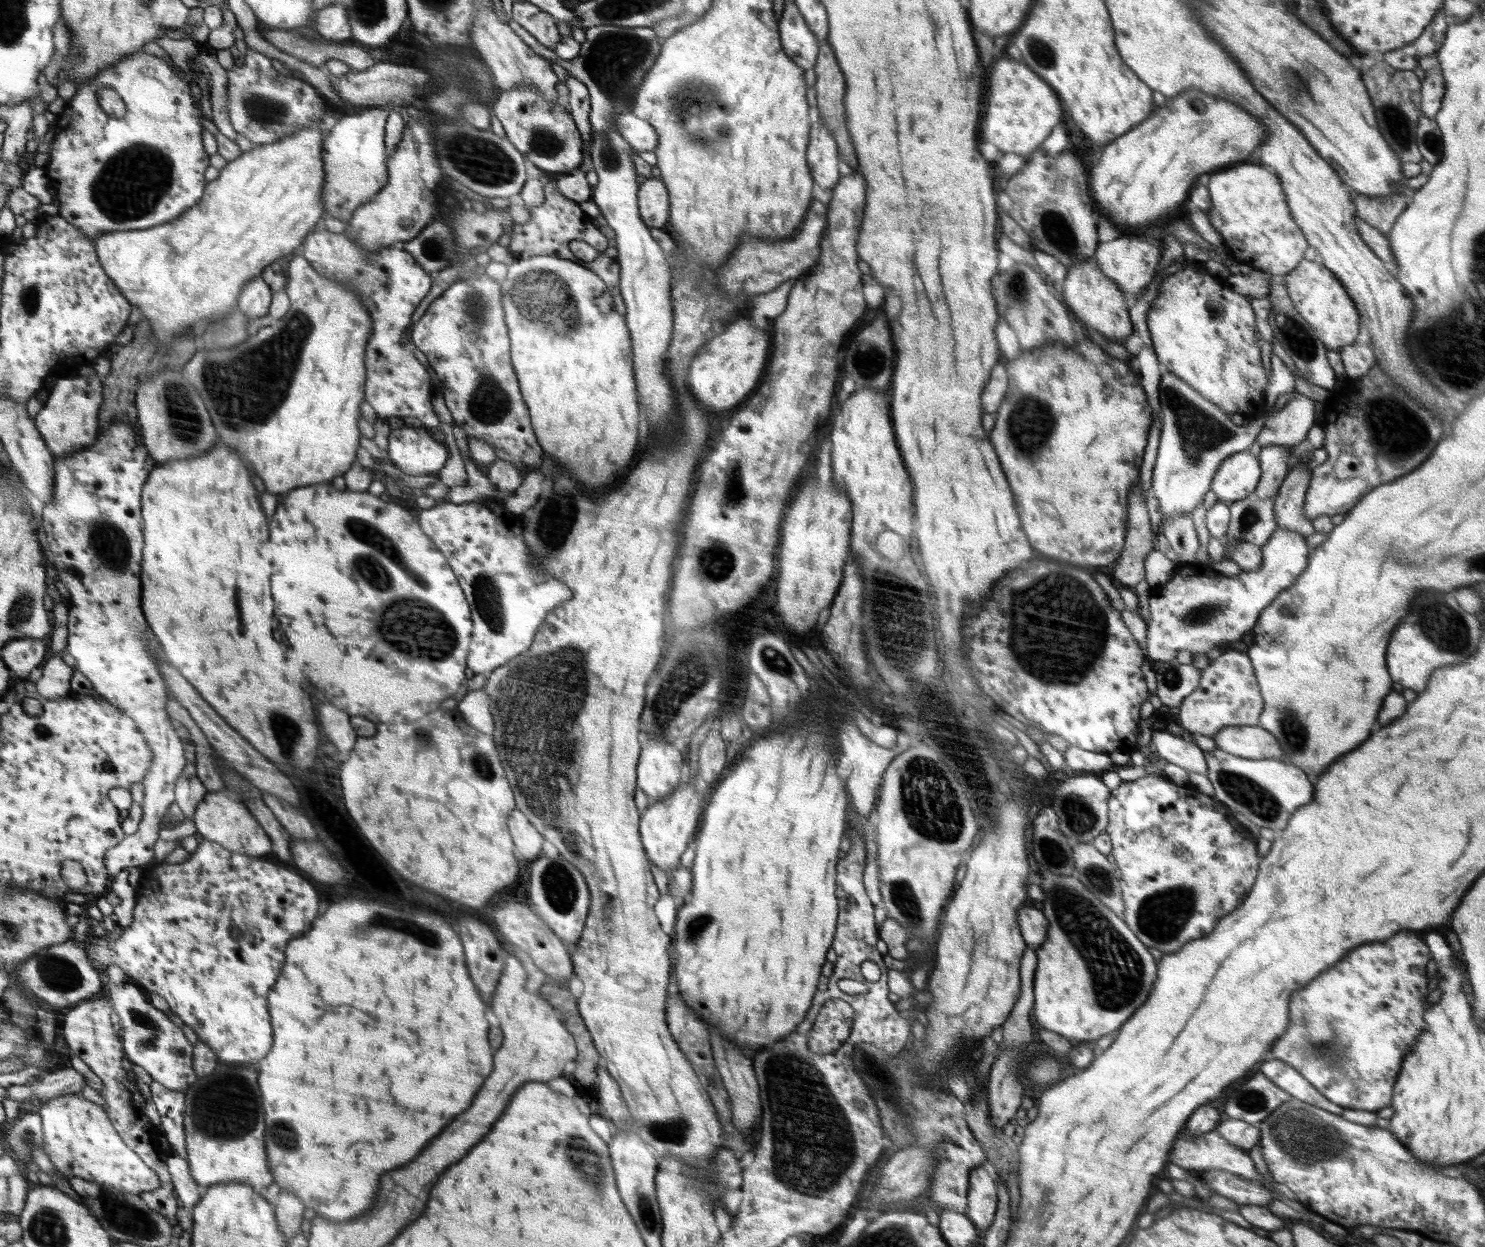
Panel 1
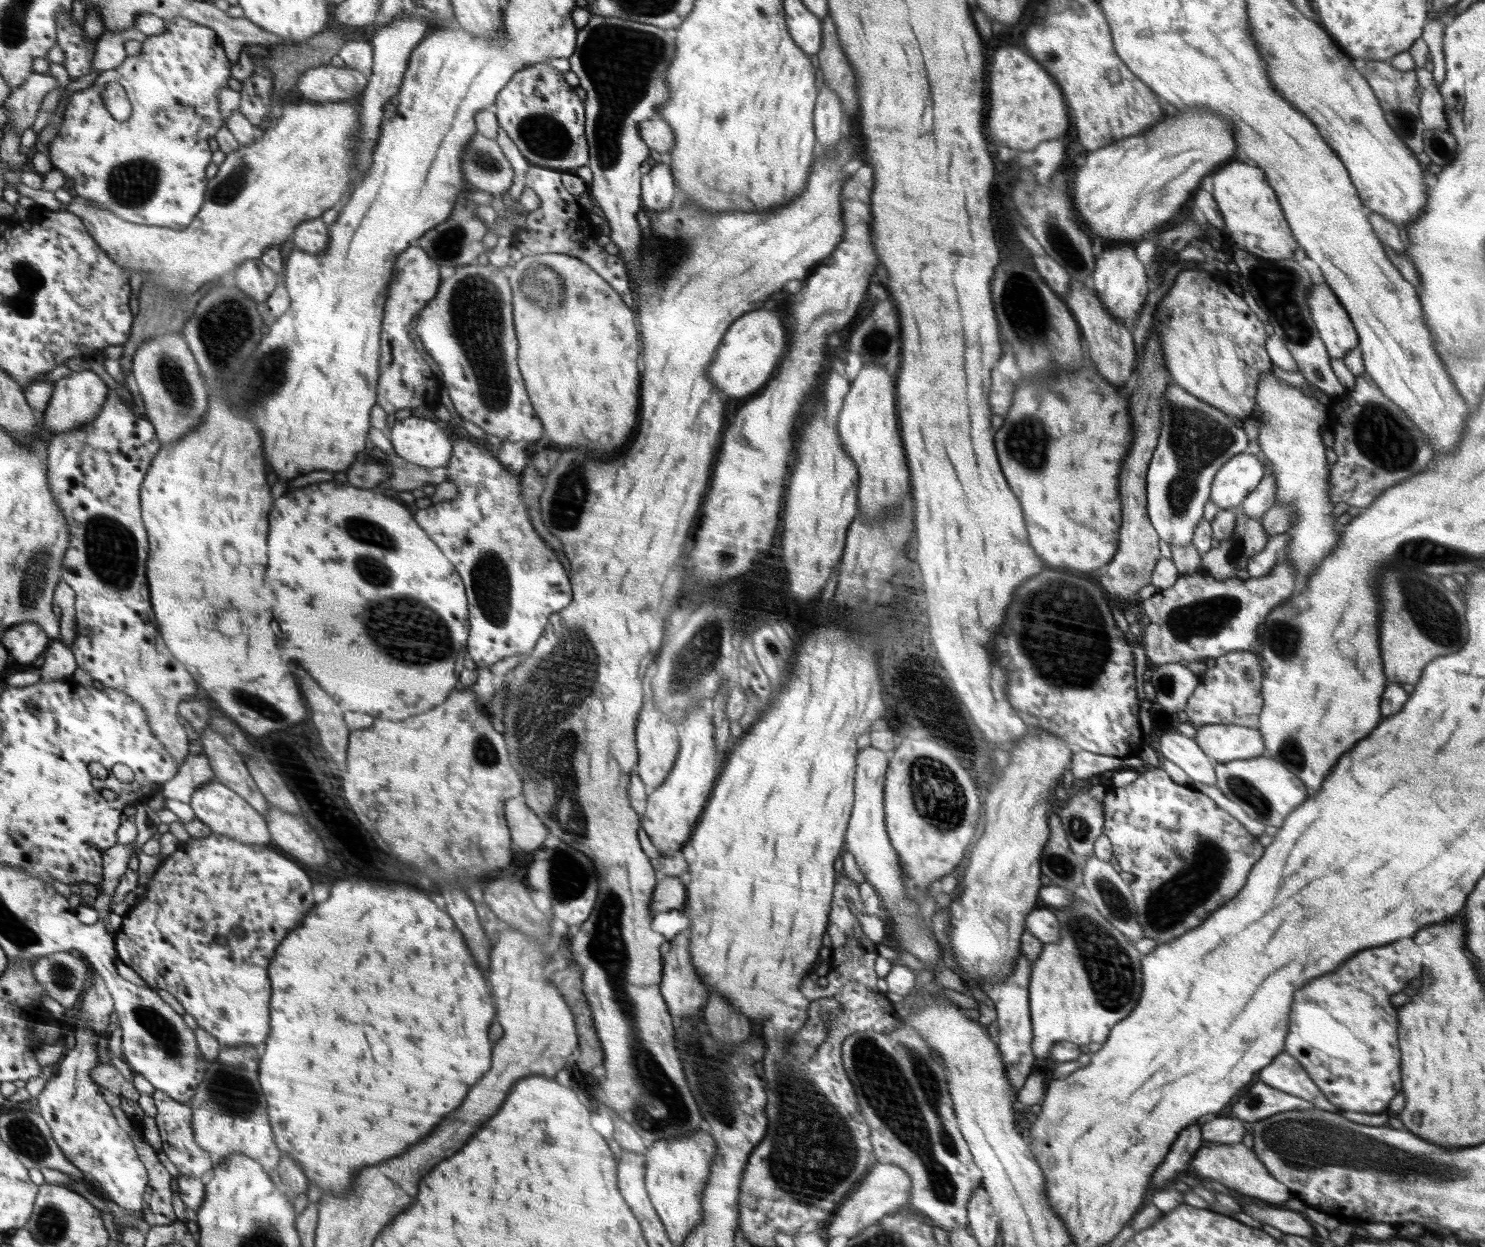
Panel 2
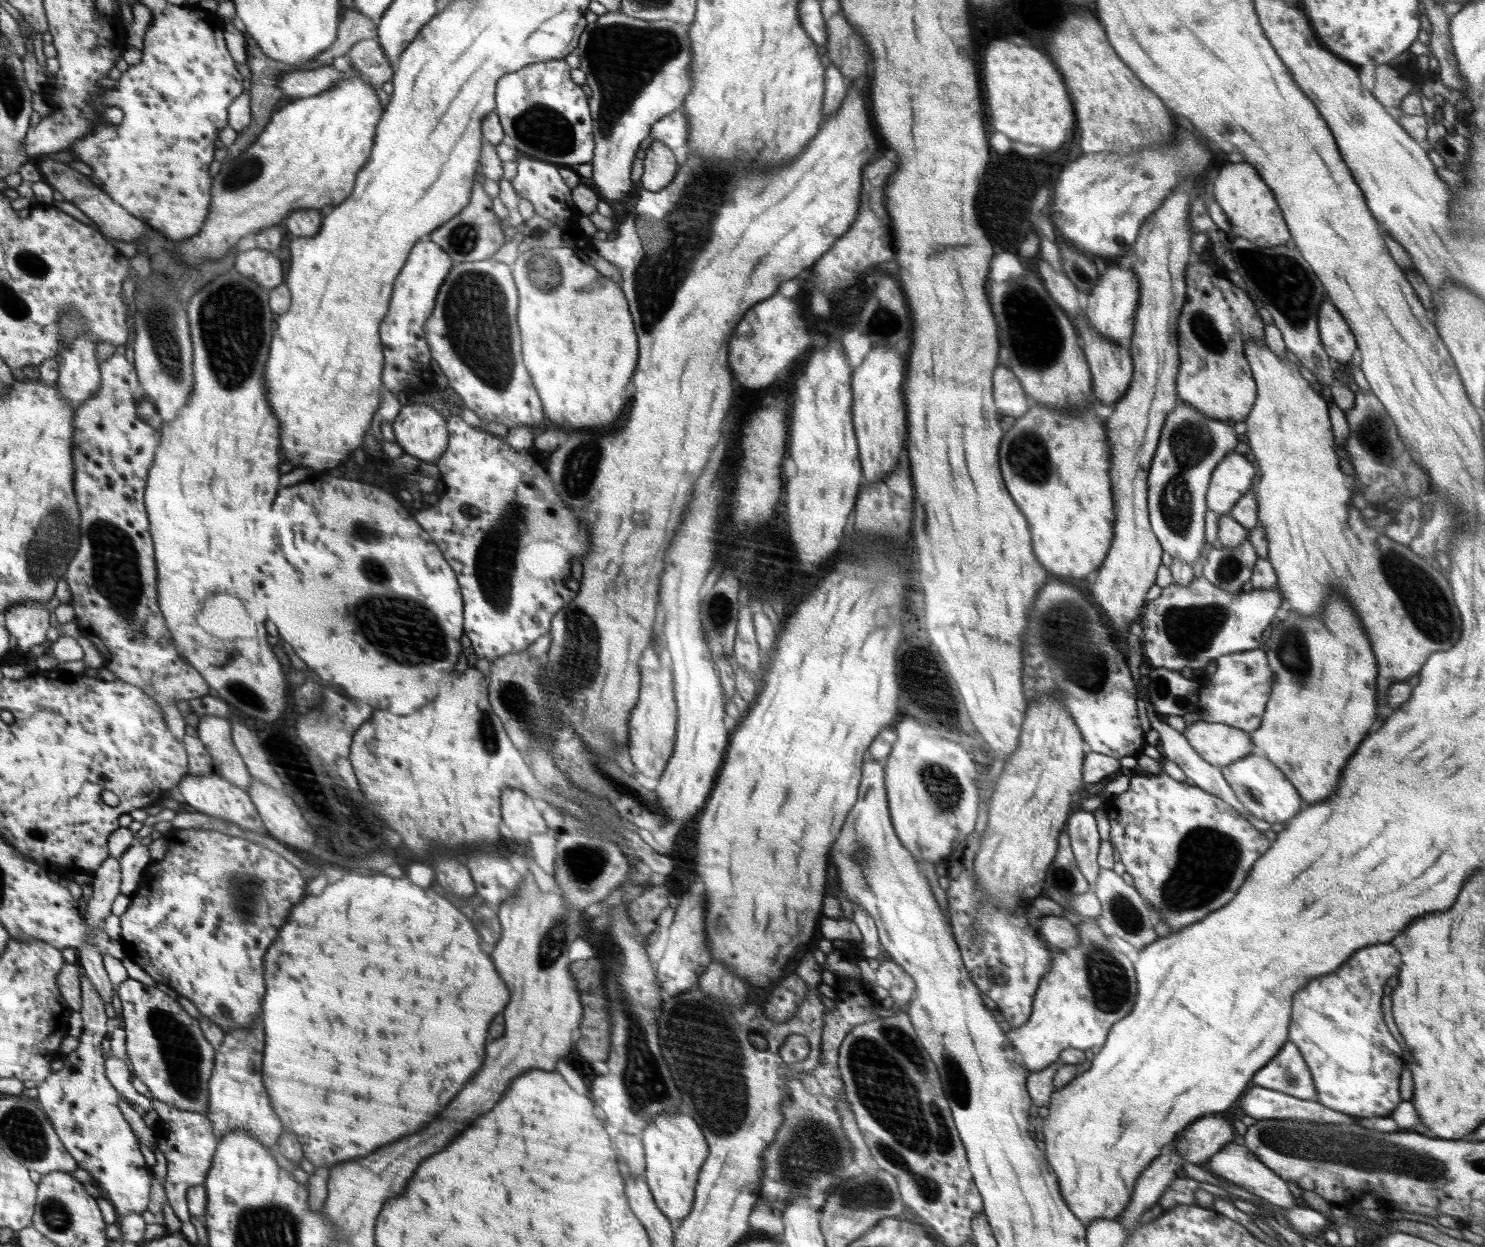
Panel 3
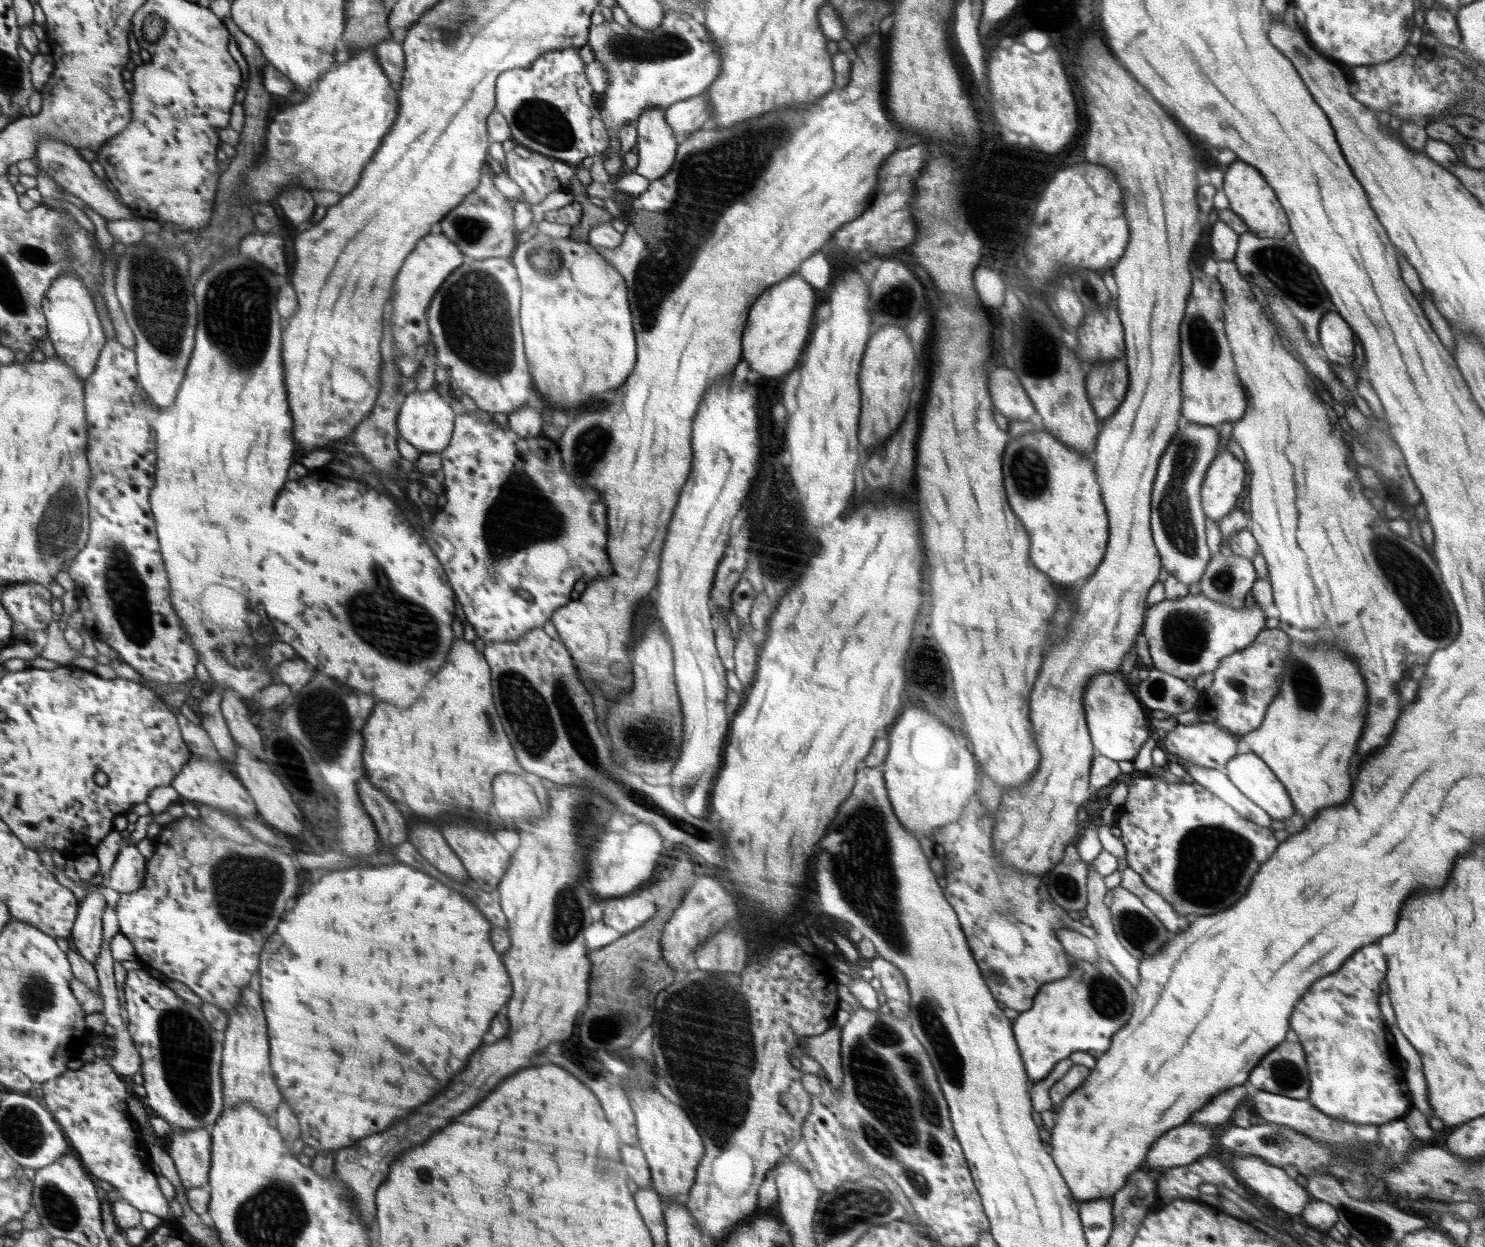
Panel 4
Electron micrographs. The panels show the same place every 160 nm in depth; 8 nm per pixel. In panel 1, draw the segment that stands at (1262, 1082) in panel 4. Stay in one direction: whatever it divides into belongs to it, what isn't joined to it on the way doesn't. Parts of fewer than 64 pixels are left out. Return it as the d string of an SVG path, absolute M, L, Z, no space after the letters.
M1264 1060L1260 1066L1260 1072L1267 1076L1276 1086L1283 1088L1297 1100L1314 1104L1322 1110L1328 1110L1332 1114L1342 1114L1342 1106L1334 1104L1322 1096L1293 1066L1282 1060Z

